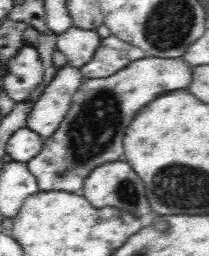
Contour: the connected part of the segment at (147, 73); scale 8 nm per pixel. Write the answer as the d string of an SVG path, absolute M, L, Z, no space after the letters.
M144 57L113 76L85 80L74 93L70 109L58 129L43 139L42 151L27 161L28 169L37 179L39 191L80 191L93 169L118 161L116 157L124 155L122 137L136 111L164 91L184 89L188 85L190 67L186 67L180 59L160 57Z

